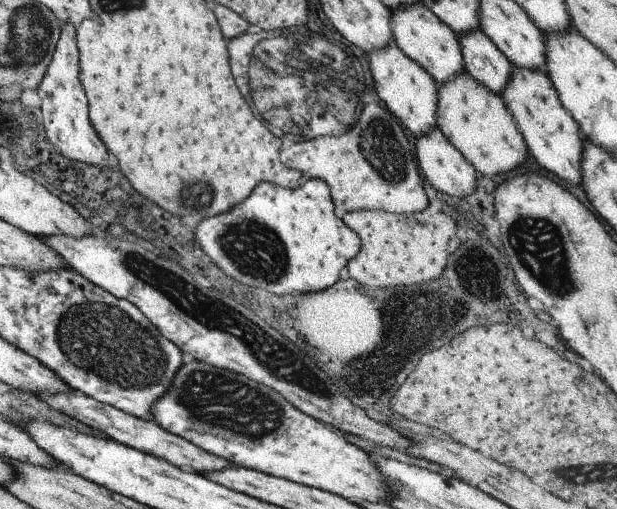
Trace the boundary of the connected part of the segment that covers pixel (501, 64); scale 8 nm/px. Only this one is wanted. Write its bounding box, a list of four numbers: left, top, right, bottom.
[458,29,511,96]

